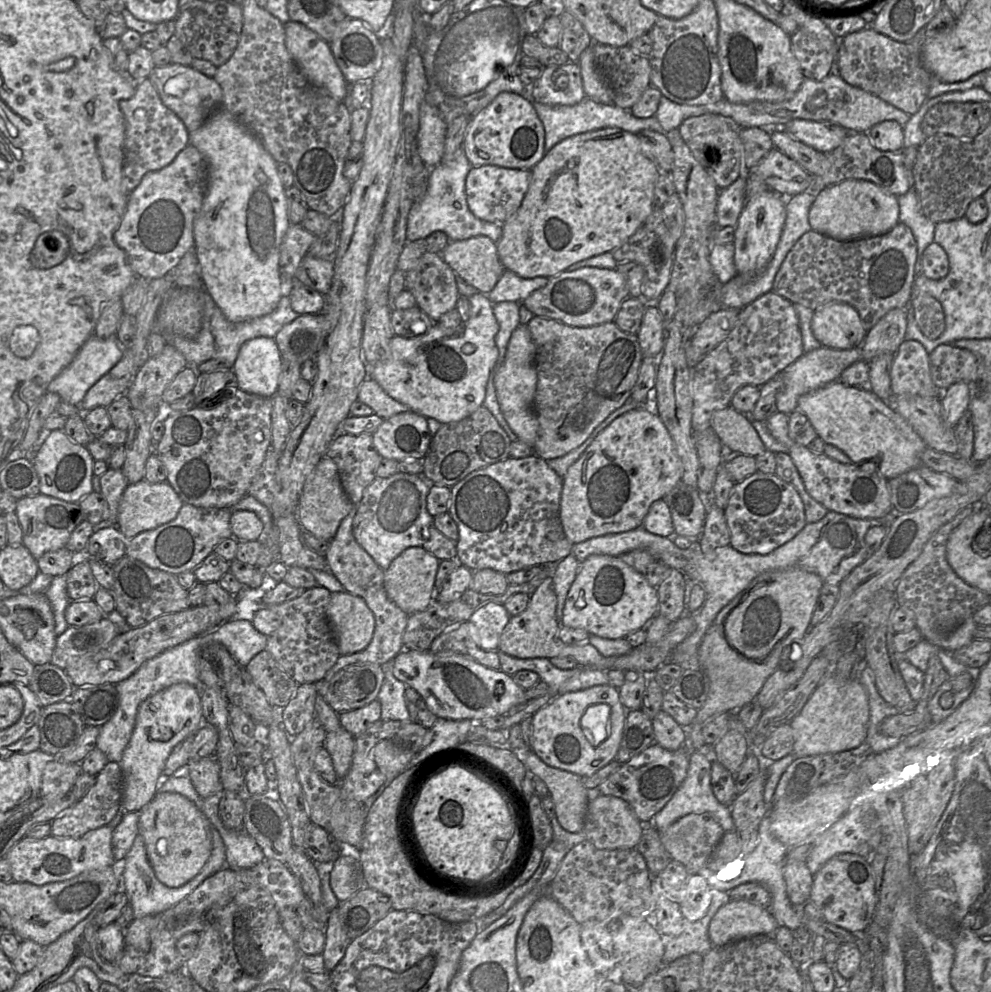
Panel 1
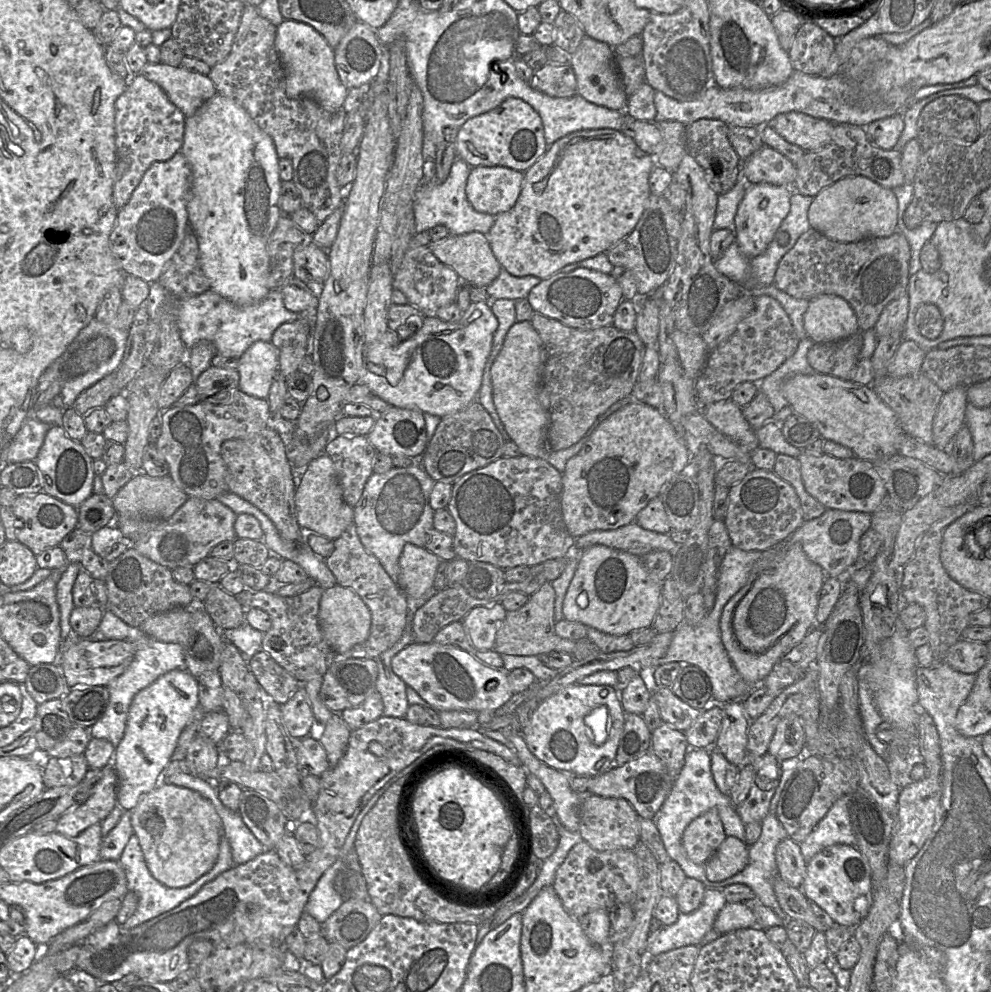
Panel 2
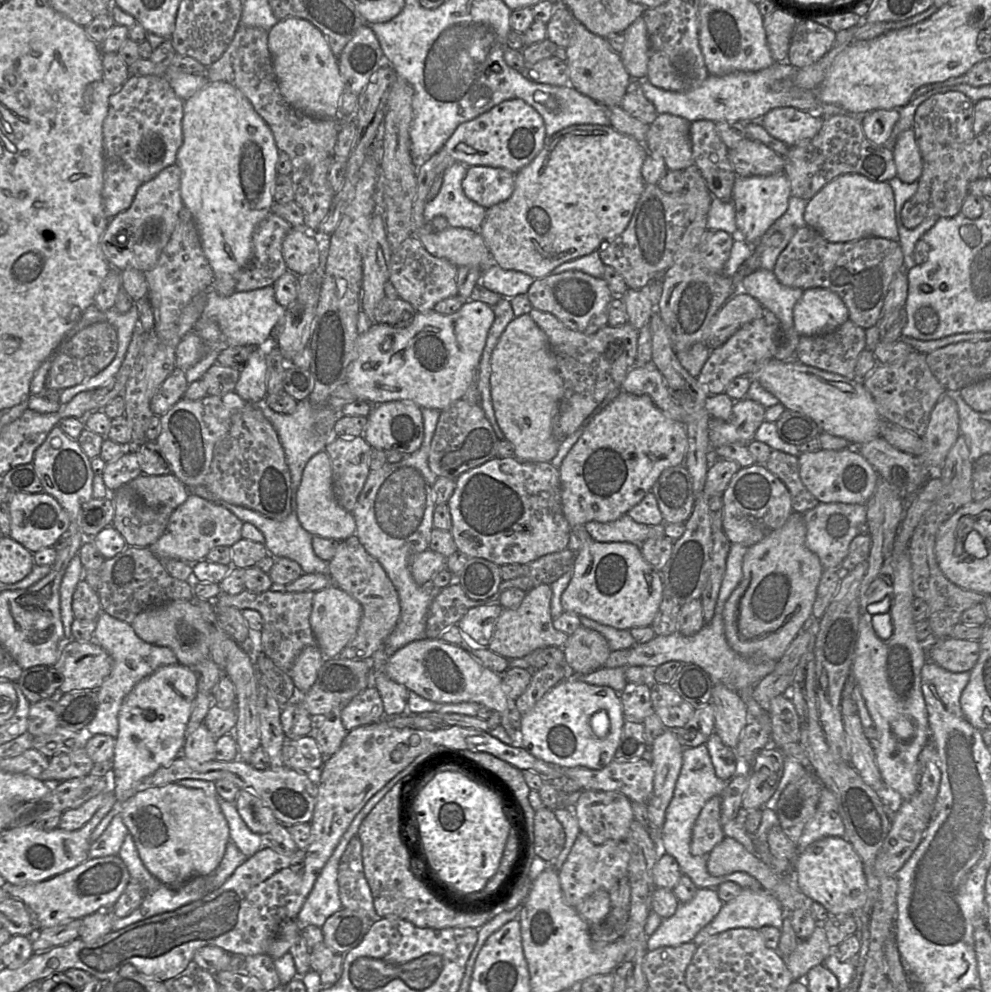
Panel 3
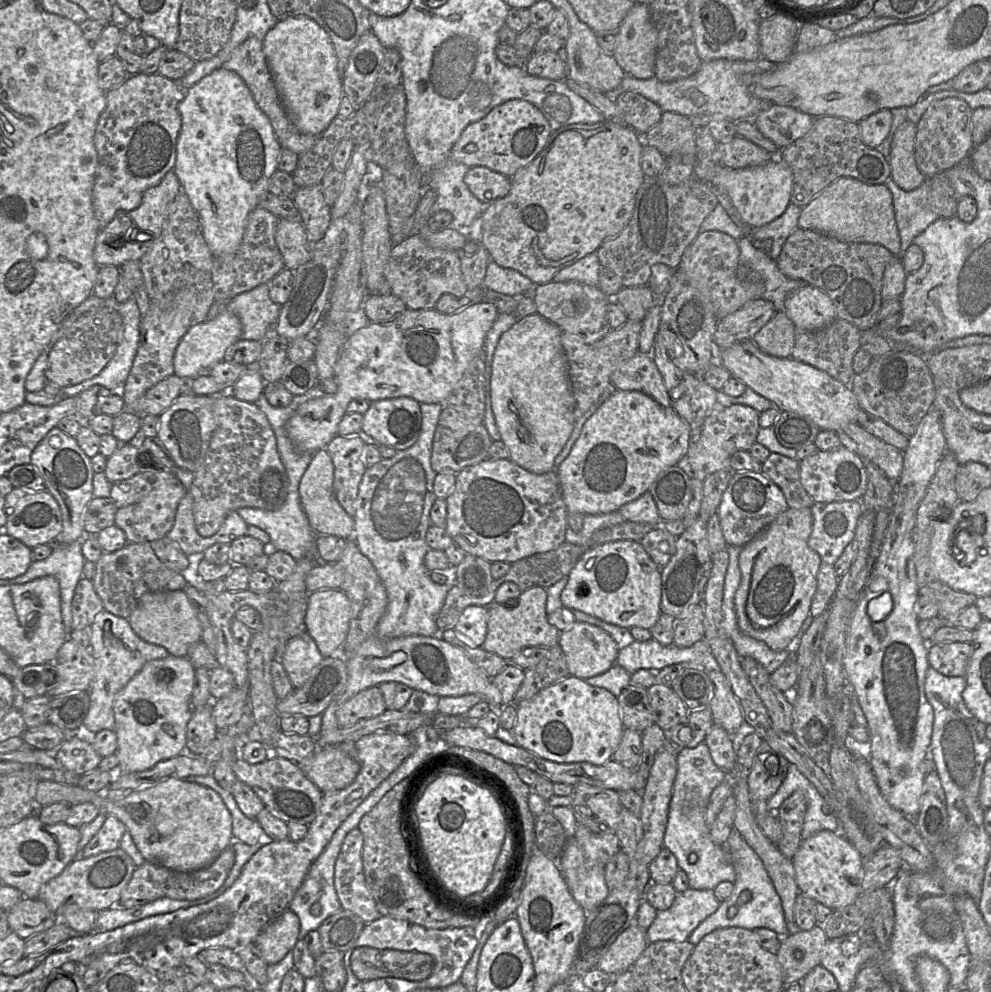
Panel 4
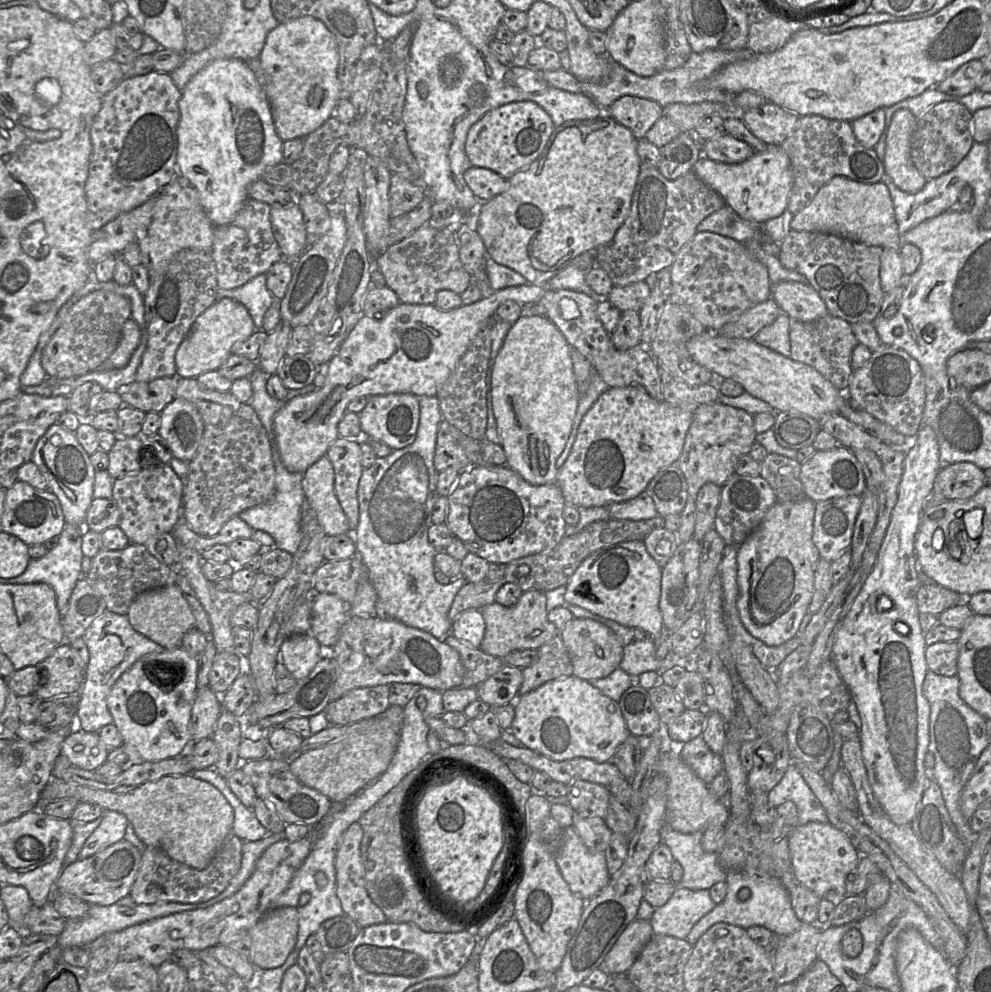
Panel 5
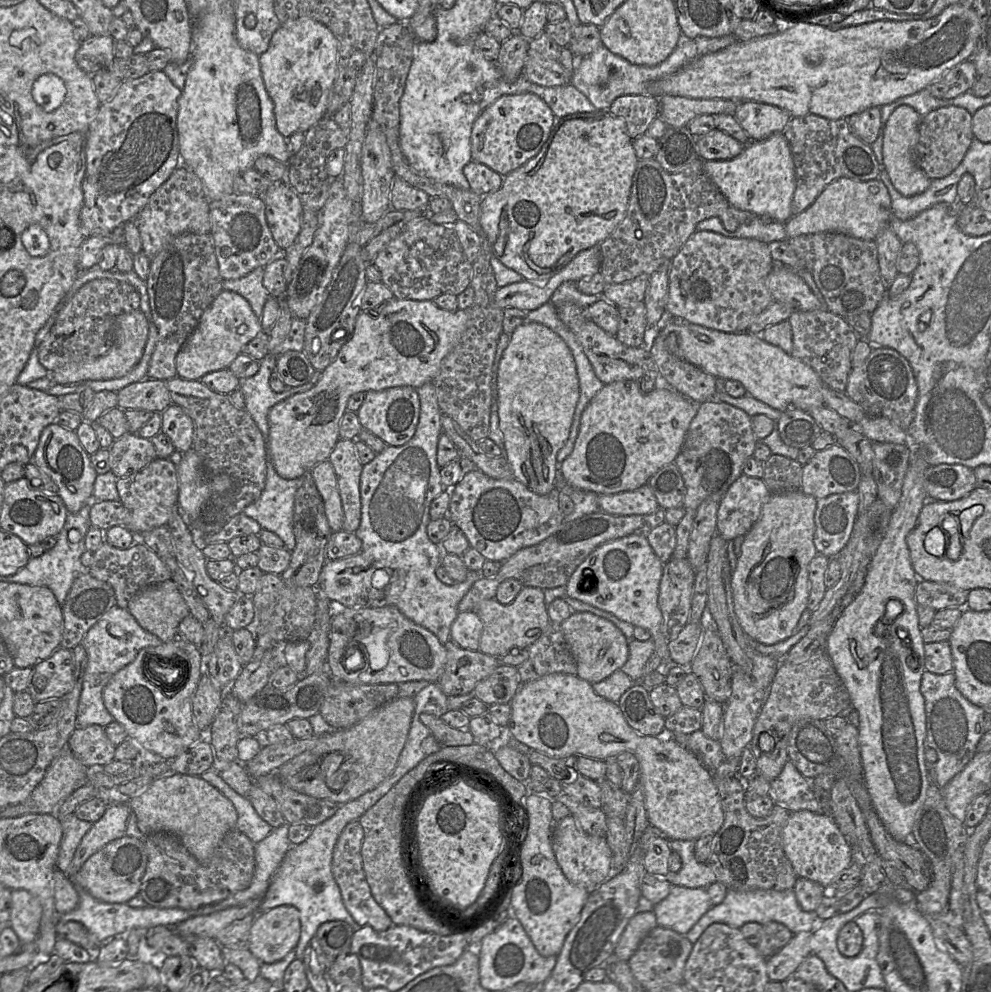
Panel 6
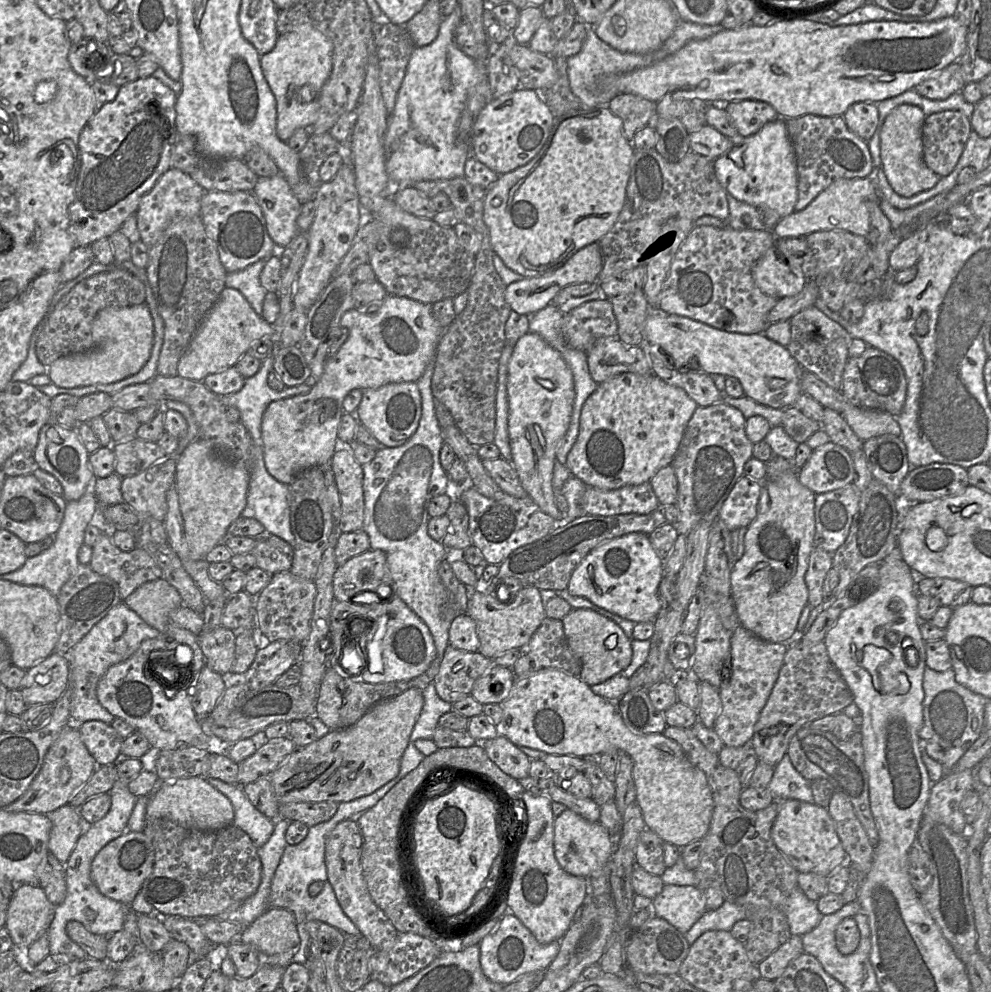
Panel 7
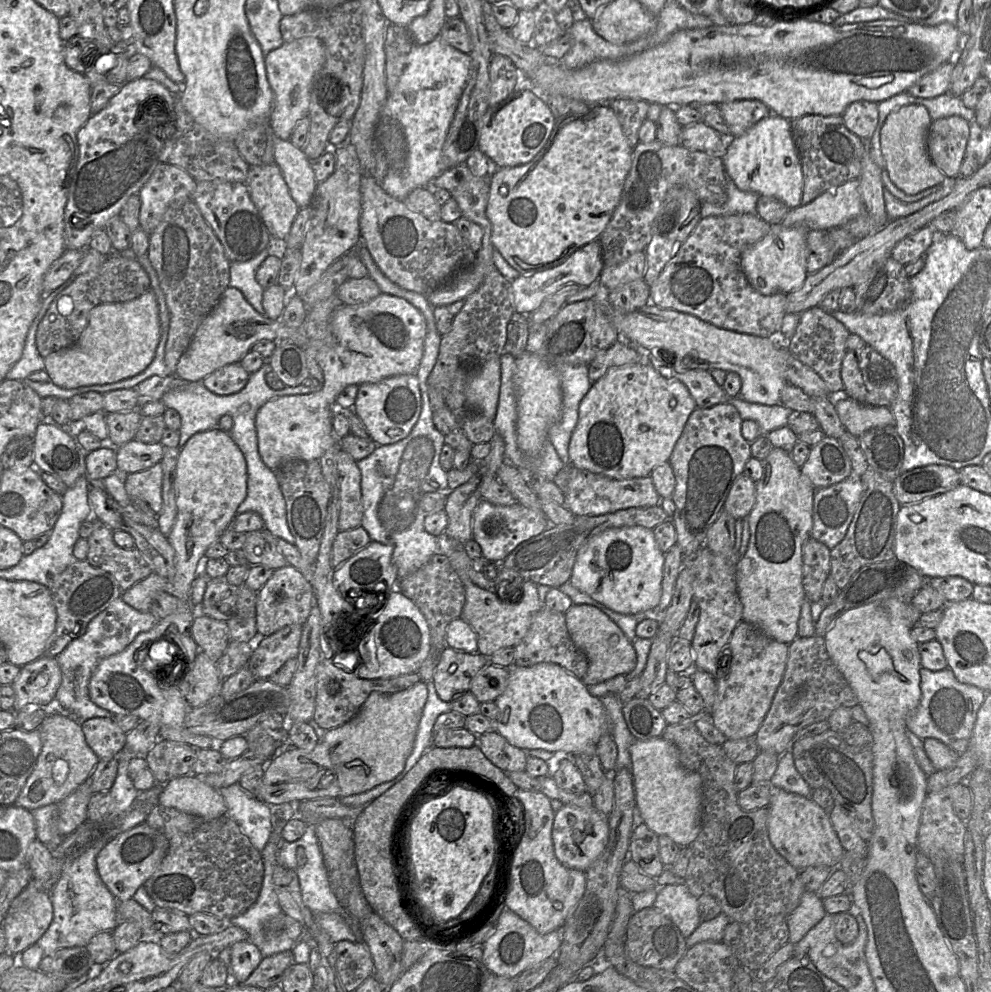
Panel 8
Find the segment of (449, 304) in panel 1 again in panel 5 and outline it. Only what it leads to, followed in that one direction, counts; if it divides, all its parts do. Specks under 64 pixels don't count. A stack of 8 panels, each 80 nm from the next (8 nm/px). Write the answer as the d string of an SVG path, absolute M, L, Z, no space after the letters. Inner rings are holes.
M426 224L390 246L373 261L373 264L384 276L386 286L395 292L400 303L405 304L432 305L439 291L449 290L461 295L472 282L471 275L465 270L460 260L459 244L451 228L434 229Z

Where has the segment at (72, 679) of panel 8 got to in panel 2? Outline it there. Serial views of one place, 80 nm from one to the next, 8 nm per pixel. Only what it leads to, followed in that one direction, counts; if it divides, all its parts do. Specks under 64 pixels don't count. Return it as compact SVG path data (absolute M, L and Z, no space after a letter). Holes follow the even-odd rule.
M104 610L102 620L93 638L98 640L124 640L135 645L135 655L130 665L106 686L109 692L109 705L104 716L90 729L92 738L105 739L116 749L123 738L129 707L134 696L163 674L171 670L186 671L187 667L183 649L179 644L160 642L146 635L139 627L126 624L109 610Z

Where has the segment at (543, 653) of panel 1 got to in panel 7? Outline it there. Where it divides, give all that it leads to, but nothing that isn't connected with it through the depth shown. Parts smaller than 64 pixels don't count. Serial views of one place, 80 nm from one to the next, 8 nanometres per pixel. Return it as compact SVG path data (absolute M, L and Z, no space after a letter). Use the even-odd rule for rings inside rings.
M523 587L510 604L500 602L494 595L471 589L466 613L475 621L480 640L478 651L494 659L500 654L526 645L543 620L547 617L540 590L536 587Z

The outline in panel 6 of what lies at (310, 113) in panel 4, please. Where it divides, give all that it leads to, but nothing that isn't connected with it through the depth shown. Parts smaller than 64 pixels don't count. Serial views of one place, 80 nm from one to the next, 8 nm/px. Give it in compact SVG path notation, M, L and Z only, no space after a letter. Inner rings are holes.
M311 18L281 24L274 32L268 49L259 56L259 62L280 135L288 138L296 132L305 133L326 116L338 65L338 41L326 25Z

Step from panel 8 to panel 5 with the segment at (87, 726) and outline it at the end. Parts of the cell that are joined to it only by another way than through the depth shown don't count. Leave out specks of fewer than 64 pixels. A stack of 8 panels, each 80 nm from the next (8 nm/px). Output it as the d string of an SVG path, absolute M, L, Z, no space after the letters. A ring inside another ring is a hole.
M76 715L70 724L70 734L62 744L61 755L75 767L94 771L106 762L108 753L108 748L97 732L86 732L77 728Z

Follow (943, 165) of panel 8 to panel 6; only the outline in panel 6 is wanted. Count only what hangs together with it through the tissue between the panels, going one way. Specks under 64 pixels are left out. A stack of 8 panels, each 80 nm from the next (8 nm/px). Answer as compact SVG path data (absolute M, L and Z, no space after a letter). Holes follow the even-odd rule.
M945 106L921 118L913 160L930 179L944 178L960 164L974 138L972 116L965 108Z

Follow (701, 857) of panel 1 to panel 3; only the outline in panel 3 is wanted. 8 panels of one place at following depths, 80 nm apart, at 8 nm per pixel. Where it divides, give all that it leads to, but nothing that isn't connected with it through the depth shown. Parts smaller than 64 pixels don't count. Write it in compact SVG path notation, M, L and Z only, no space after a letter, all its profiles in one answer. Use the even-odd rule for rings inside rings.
M721 796L708 800L696 819L690 844L693 856L708 856L724 838L720 816Z

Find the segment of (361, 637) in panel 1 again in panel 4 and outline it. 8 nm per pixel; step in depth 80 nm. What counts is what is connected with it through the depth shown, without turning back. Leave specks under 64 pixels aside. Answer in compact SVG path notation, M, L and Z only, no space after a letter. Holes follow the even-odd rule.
M320 589L308 595L306 630L321 655L330 657L344 644L351 619L351 602L340 589Z

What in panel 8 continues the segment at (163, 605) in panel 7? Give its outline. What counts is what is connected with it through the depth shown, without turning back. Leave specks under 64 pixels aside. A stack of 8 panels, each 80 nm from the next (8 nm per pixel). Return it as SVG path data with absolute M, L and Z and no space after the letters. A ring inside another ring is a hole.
M152 573L127 591L122 592L121 598L138 611L151 612L151 605L156 594L160 591L167 591L167 581L156 573Z

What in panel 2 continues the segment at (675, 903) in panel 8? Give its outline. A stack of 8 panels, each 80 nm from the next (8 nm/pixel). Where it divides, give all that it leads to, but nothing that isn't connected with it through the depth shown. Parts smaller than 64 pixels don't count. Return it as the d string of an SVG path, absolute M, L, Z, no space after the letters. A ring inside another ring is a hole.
M706 888L698 909L683 914L669 926L661 926L648 937L647 956L656 956L688 945L702 944L704 936L713 929L715 919L727 904L724 888Z

